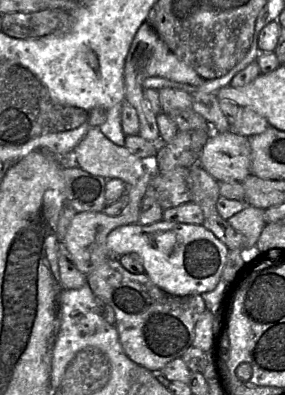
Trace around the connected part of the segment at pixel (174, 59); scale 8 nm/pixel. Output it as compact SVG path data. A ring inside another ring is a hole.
M144 22L136 32L134 39L129 48L124 66L124 85L125 85L125 101L135 108L138 114L140 131L144 139L157 143L157 149L162 147L162 140L159 135L159 129L156 122L156 114L154 114L144 95L143 95L143 81L152 76L159 76L183 84L191 86L200 86L206 79L202 78L195 70L181 61L175 54L173 54L166 44L158 37L153 28Z

